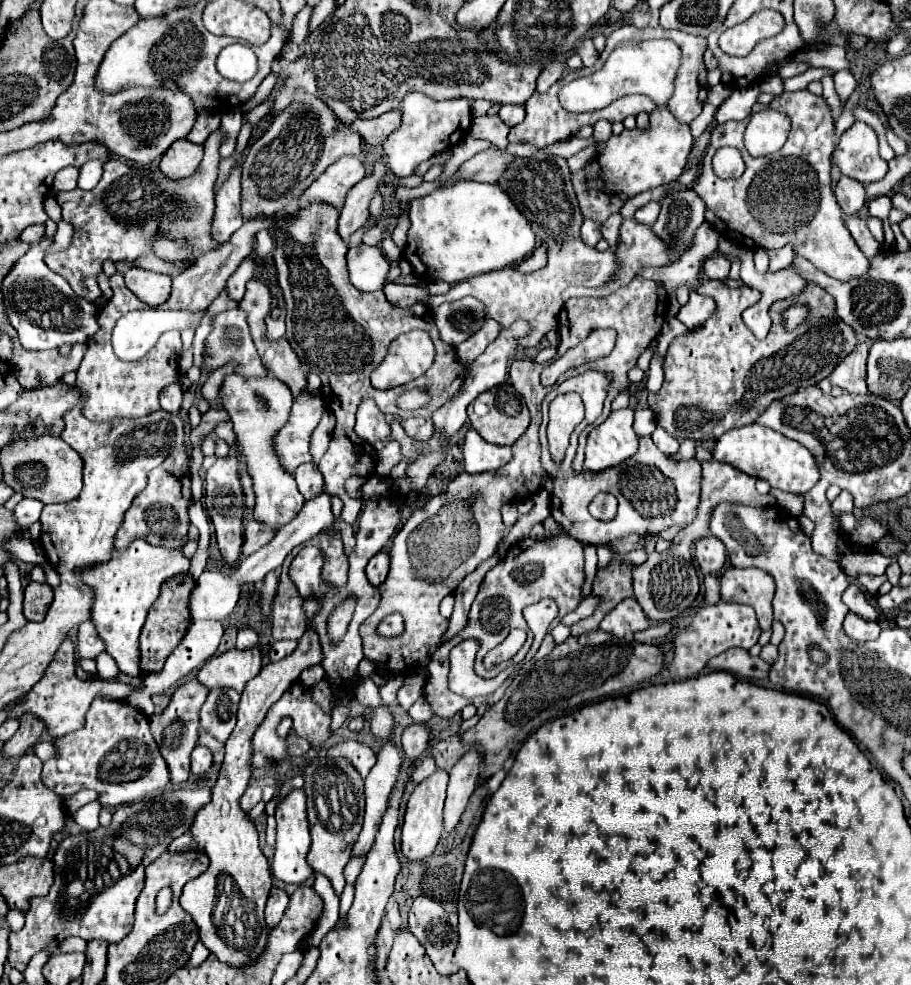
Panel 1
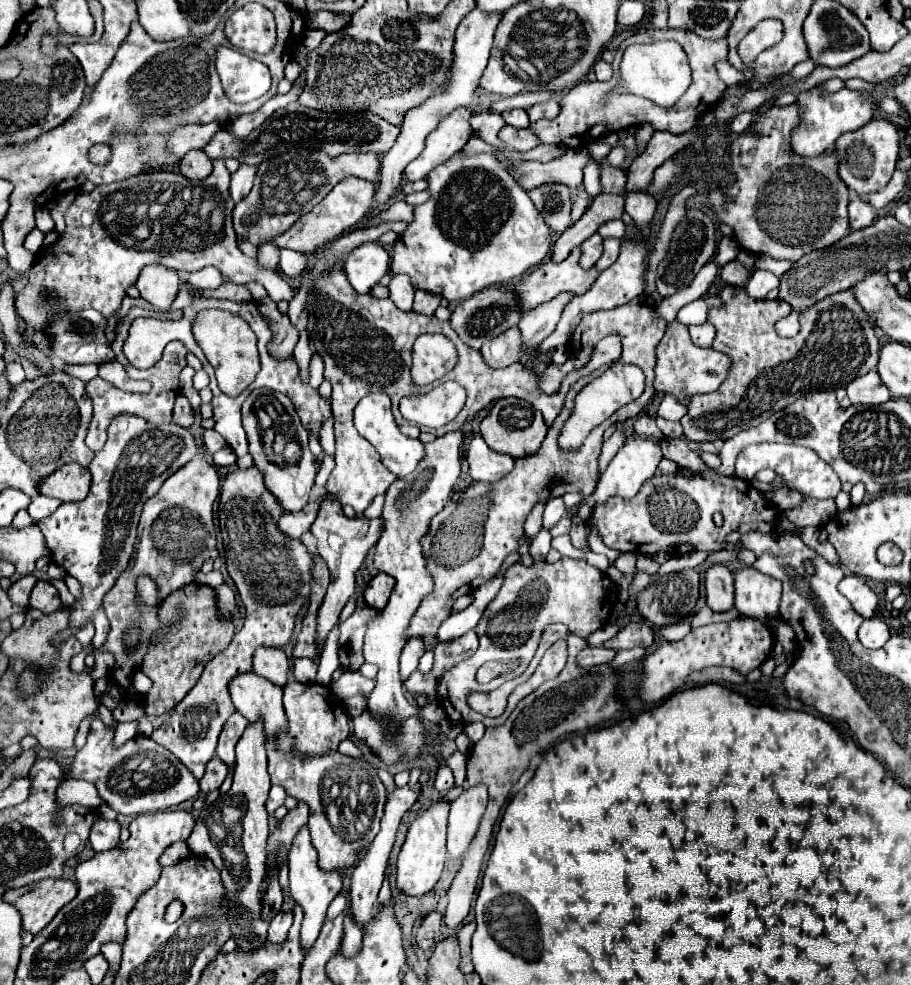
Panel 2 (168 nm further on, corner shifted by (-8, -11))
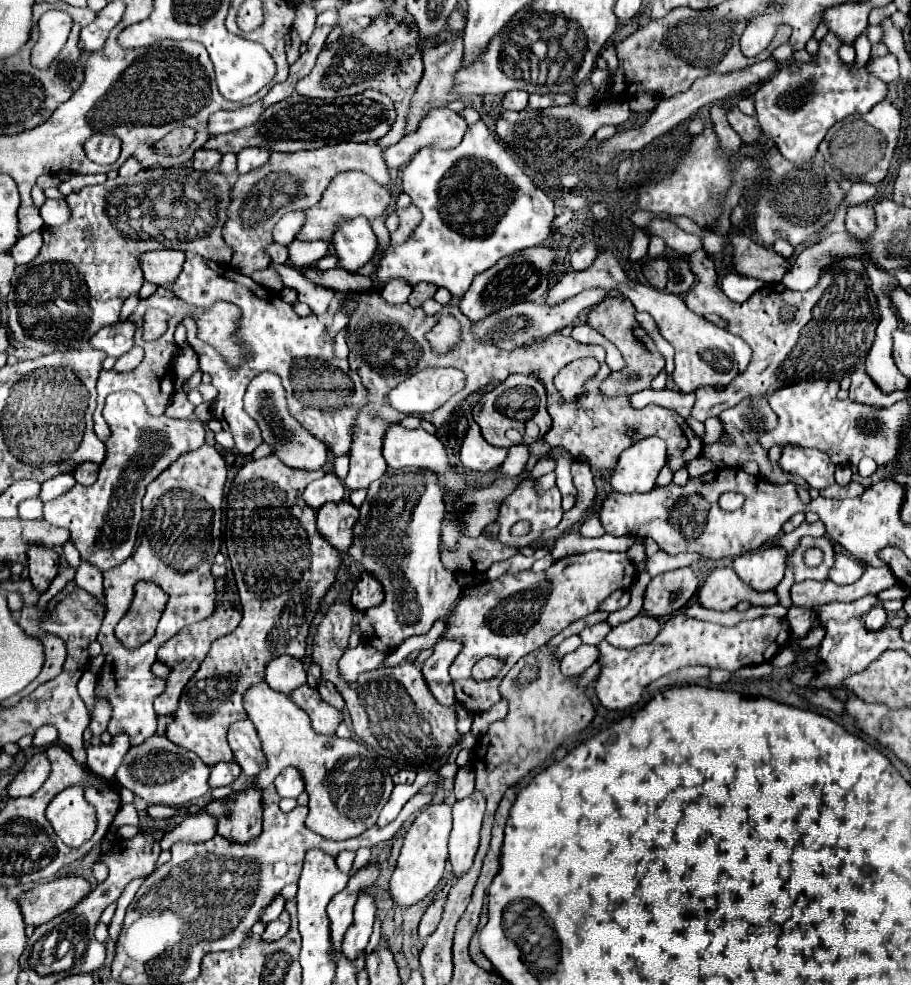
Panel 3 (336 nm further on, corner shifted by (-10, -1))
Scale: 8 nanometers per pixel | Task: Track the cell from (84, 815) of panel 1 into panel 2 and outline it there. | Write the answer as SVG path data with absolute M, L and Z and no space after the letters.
M97 820L97 824L93 826L93 832L89 836L89 842L93 846L95 852L105 852L111 850L119 844L119 822L115 820Z

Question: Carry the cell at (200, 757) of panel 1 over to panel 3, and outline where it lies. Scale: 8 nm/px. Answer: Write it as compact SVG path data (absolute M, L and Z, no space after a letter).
M233 760L233 762L217 762L213 768L211 768L211 776L209 776L209 786L211 788L217 788L217 786L227 786L231 784L233 780L237 780L241 774L241 768L239 764Z

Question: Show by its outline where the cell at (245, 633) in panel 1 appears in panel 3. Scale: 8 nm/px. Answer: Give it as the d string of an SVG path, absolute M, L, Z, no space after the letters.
M279 656L267 662L265 680L273 690L289 694L305 682L305 666L301 660L291 656Z

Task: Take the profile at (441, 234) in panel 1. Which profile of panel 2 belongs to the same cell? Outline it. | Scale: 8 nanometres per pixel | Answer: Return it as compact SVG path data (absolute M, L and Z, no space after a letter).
M459 150L441 166L433 168L425 180L431 198L425 204L415 206L413 222L399 236L399 244L395 242L389 264L393 274L407 274L415 290L459 302L487 286L513 282L547 258L551 250L551 228L541 218L527 192L513 178L507 164L497 160L495 154L465 154L465 150Z

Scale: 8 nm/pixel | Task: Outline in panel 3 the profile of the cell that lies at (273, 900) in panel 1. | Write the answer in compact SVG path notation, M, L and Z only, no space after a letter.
M283 910L281 912L281 916L275 920L275 922L271 922L271 924L267 924L267 928L265 928L265 932L263 932L263 940L269 940L269 942L273 942L273 940L279 940L279 938L283 938L285 934L287 934L287 930L289 930L289 912L287 910Z

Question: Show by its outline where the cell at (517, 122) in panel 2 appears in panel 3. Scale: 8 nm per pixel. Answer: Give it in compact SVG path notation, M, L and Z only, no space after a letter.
M513 90L513 92L509 92L509 94L503 96L501 108L503 110L515 110L515 112L519 112L519 110L527 108L527 96L529 94L523 92L523 90Z

